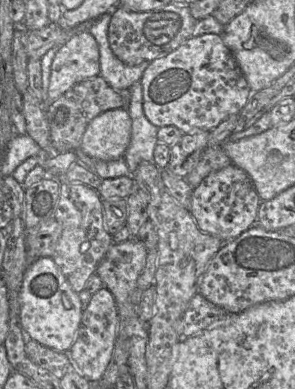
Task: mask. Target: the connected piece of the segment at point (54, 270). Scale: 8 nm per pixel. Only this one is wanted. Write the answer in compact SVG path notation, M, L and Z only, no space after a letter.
M51 257L36 259L27 268L19 294L20 325L28 339L58 352L68 352L80 327L83 308L67 278Z

